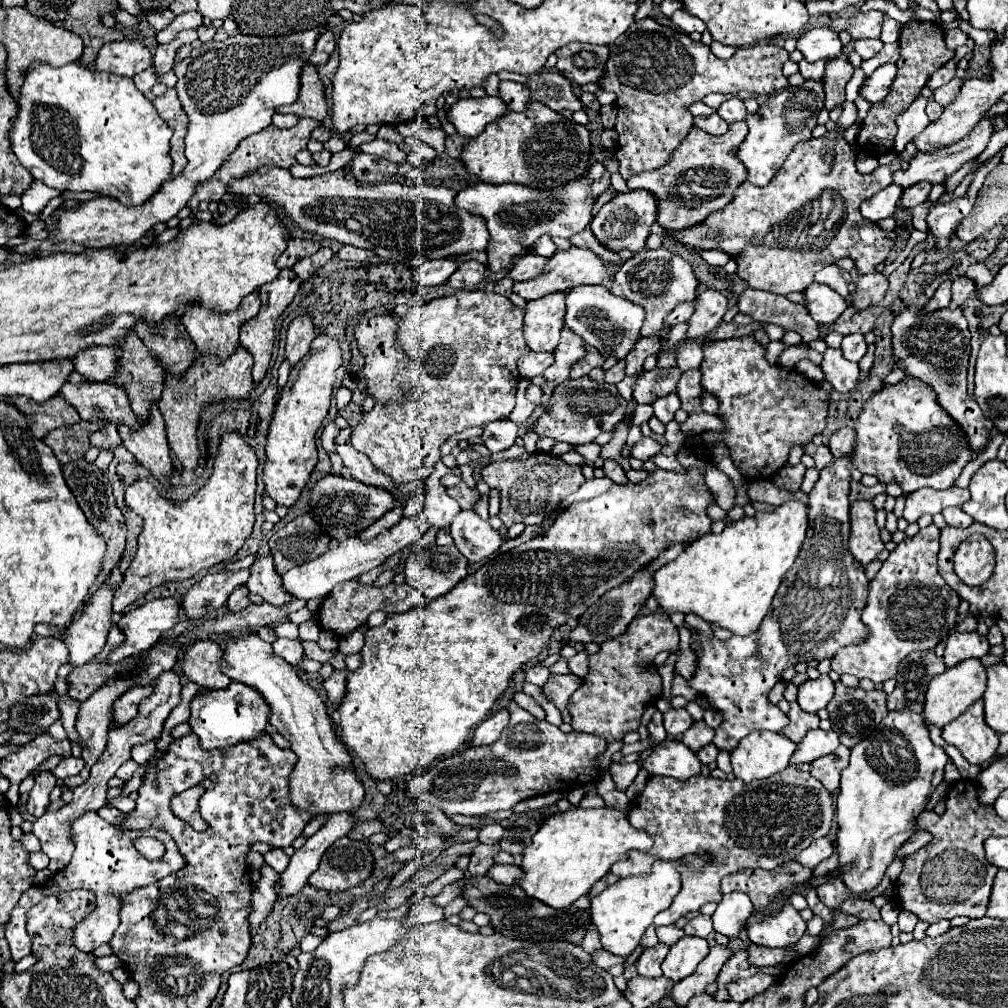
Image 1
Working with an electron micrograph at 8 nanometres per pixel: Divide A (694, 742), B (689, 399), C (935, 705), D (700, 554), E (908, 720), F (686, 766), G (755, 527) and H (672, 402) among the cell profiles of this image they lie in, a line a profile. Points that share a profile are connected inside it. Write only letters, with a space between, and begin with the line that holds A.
A
B
C
D G
E
F
H

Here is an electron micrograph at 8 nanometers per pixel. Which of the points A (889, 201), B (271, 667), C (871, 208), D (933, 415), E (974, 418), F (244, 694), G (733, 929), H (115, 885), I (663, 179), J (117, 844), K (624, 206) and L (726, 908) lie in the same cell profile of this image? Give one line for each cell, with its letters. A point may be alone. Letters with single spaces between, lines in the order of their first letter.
A C
B
D
E
F
G L
H J
I
K

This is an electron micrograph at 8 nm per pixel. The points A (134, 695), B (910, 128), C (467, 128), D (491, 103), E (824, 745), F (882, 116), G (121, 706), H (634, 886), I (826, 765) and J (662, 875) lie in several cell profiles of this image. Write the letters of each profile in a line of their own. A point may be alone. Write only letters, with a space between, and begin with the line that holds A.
A G
B
C D
E
F
H J
I

